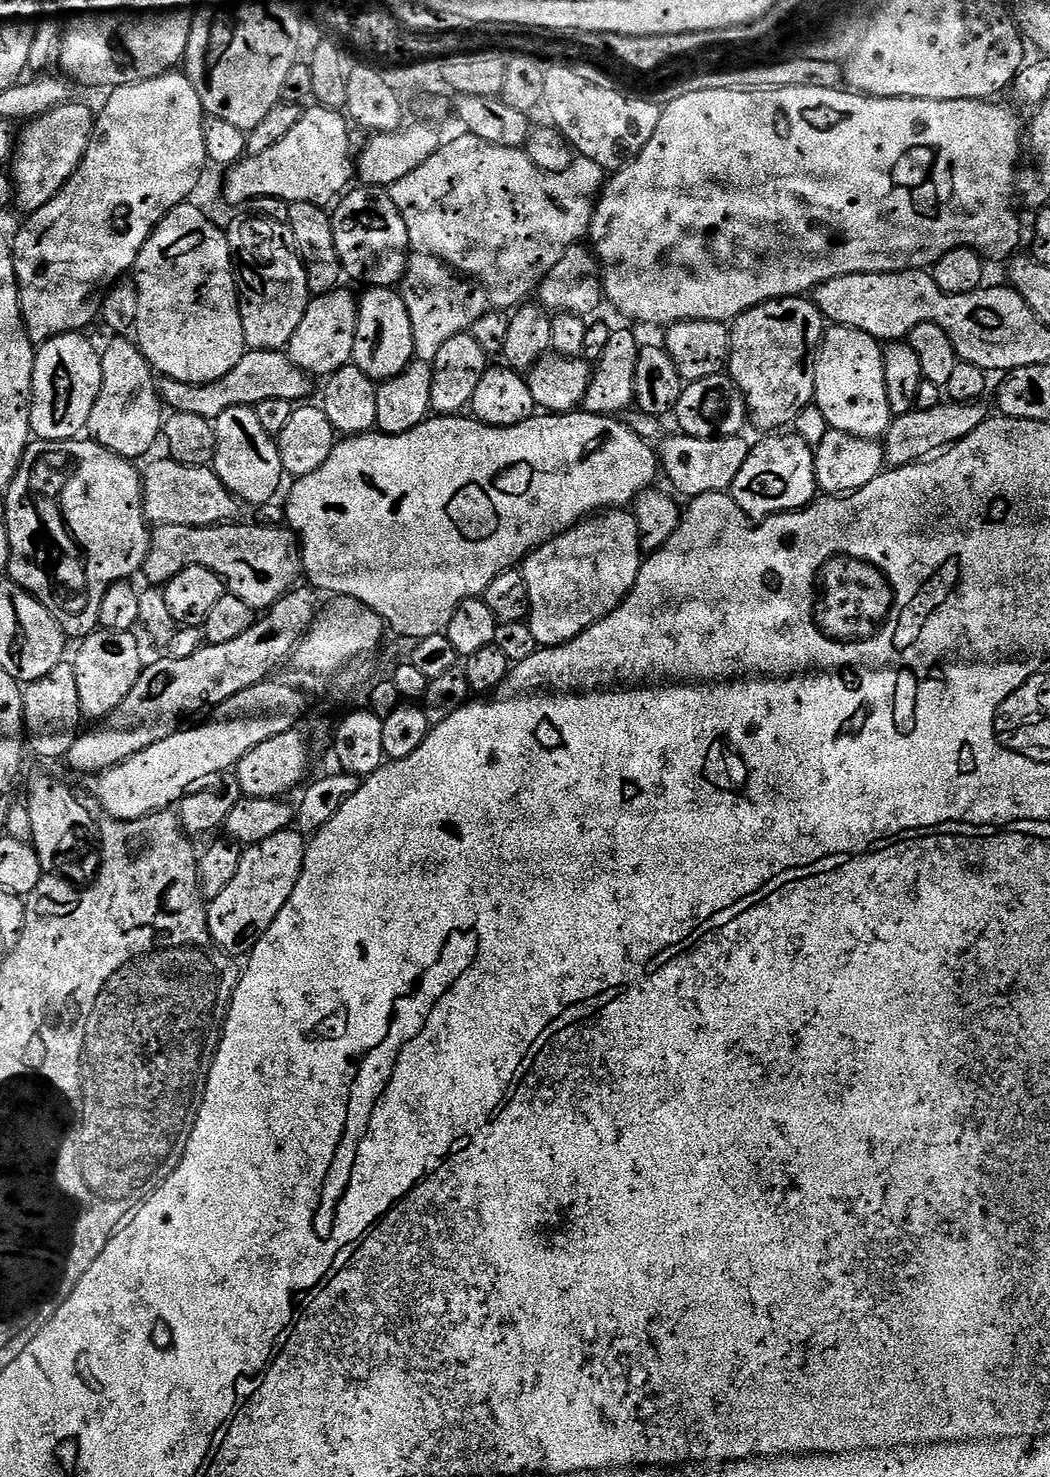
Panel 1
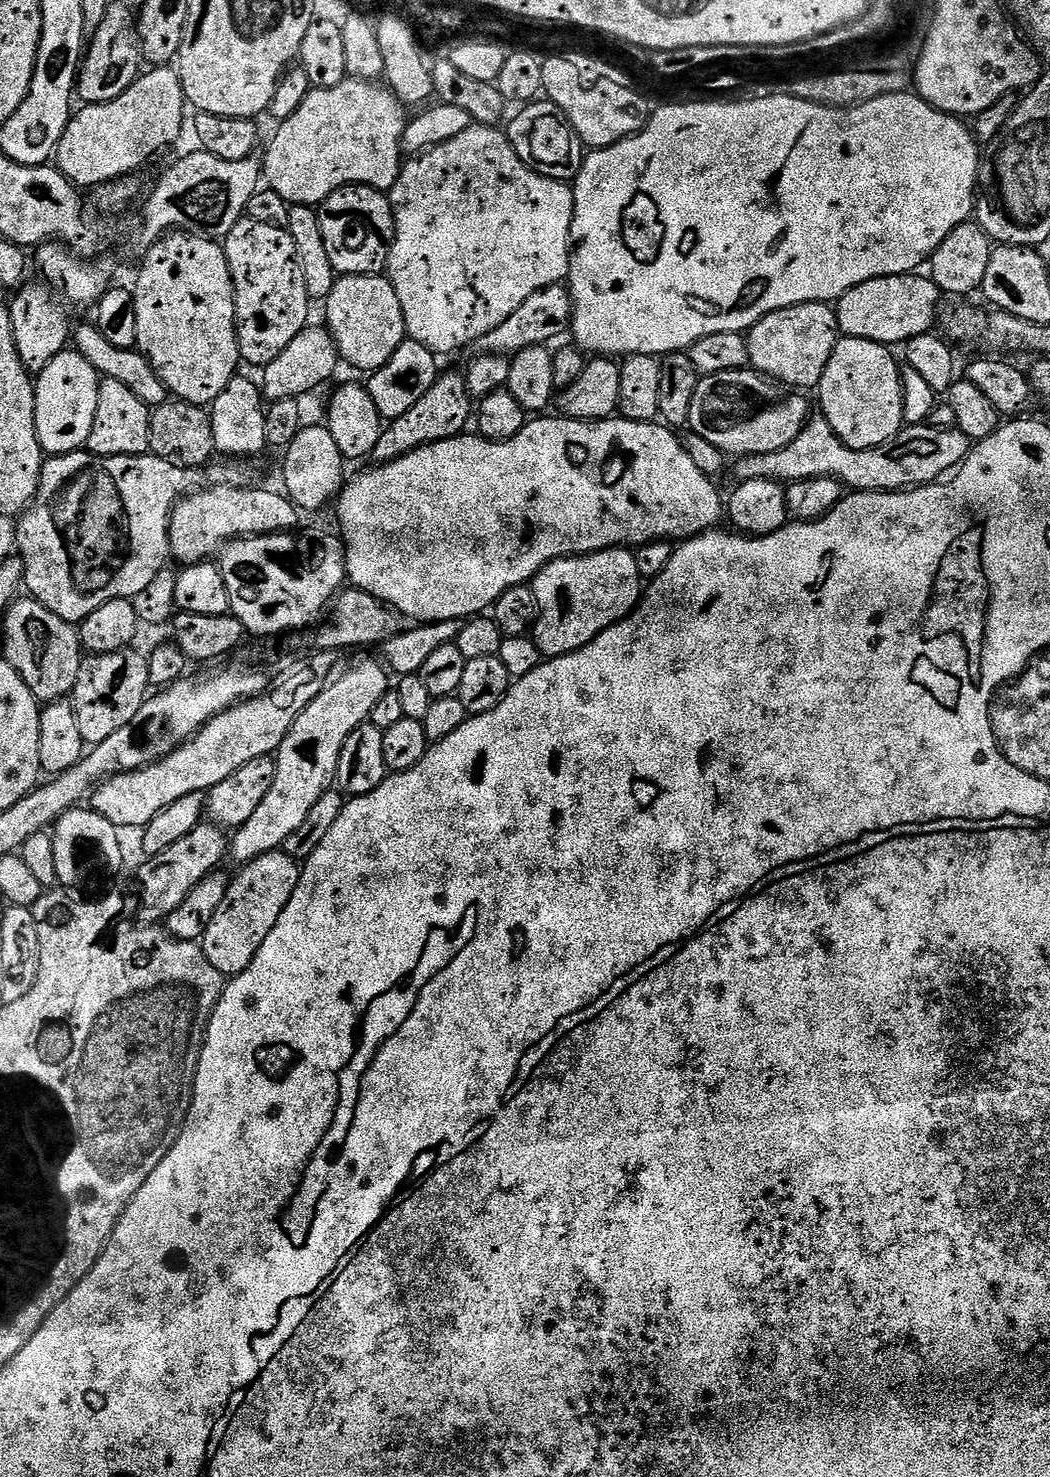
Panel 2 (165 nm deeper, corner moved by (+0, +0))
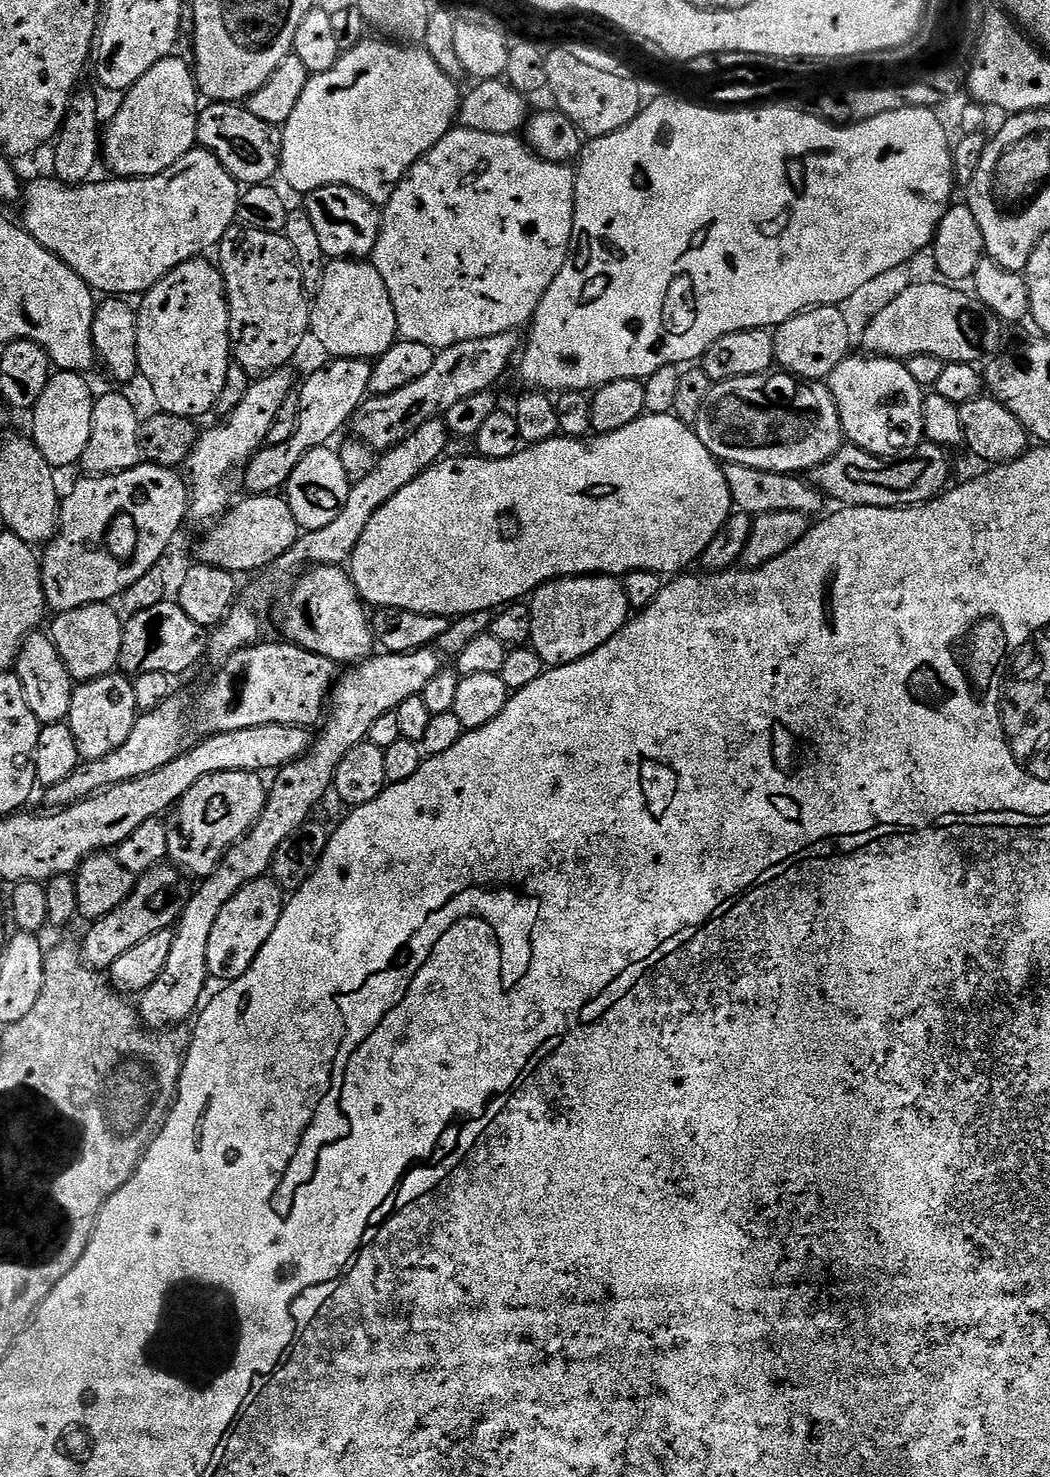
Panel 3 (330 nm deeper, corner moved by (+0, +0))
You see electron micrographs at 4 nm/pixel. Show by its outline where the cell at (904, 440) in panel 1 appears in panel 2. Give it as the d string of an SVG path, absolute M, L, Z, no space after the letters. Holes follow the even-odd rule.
M822 414L809 415L804 428L782 450L774 450L770 454L754 454L753 456L741 456L736 463L736 480L778 480L781 482L795 482L797 480L817 480L827 476L830 480L838 480L845 489L858 492L898 492L915 488L921 484L935 484L945 474L951 473L960 467L960 463L968 457L970 441L966 434L958 430L948 428L931 428L931 423L914 424L901 428L893 440L887 440L873 448L851 448L846 446L834 434L830 422Z

